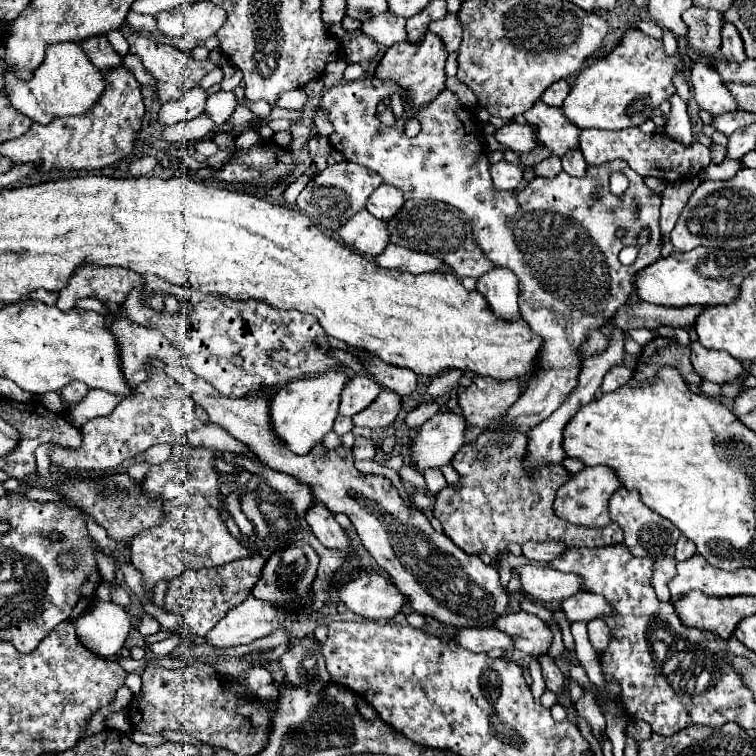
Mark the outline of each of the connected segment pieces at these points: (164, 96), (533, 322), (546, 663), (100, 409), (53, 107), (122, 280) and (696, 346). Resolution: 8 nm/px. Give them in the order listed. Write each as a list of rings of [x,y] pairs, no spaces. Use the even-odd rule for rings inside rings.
[[[124,31],[124,35],[126,35],[128,43],[130,43],[130,53],[138,55],[142,59],[144,67],[148,69],[148,73],[152,73],[152,77],[156,79],[156,99],[160,103],[168,103],[168,101],[180,99],[186,91],[194,89],[208,71],[218,67],[212,59],[198,61],[198,59],[192,57],[192,53],[182,51],[182,49],[178,49],[174,45],[162,45],[162,43],[152,41],[152,39],[140,37],[136,33],[126,33],[126,31]]]
[[[362,77],[358,81],[344,81],[336,83],[334,87],[326,89],[322,95],[322,107],[330,113],[330,121],[334,125],[334,133],[330,135],[330,143],[352,163],[364,165],[376,171],[384,183],[394,185],[404,191],[406,199],[432,199],[444,201],[460,209],[472,223],[476,245],[482,253],[496,265],[514,271],[520,281],[520,313],[522,319],[530,325],[530,329],[542,337],[542,347],[536,357],[536,369],[530,375],[530,383],[522,393],[520,401],[512,405],[506,417],[506,431],[520,431],[528,433],[540,421],[550,417],[564,399],[576,389],[578,375],[582,369],[582,355],[580,345],[586,343],[588,331],[598,331],[604,327],[608,319],[616,315],[616,311],[628,301],[628,295],[634,291],[636,275],[660,259],[662,239],[660,239],[660,197],[644,183],[644,177],[632,171],[622,161],[612,161],[612,165],[604,165],[604,169],[588,169],[588,177],[568,177],[568,173],[560,173],[554,179],[534,177],[518,195],[516,193],[496,193],[490,181],[490,165],[488,165],[488,151],[478,135],[476,117],[464,109],[458,99],[444,89],[432,105],[424,109],[404,109],[404,115],[396,119],[396,127],[386,127],[376,117],[376,107],[380,101],[388,101],[392,93],[398,89],[392,81],[380,81],[376,77]],[[408,119],[420,121],[420,133],[416,137],[408,137],[404,133]],[[612,173],[624,173],[630,181],[628,191],[622,197],[610,193],[608,179]],[[618,227],[626,227],[628,235],[626,241],[620,241],[614,231]],[[642,227],[652,229],[652,239],[638,251],[638,257],[632,265],[622,265],[618,261],[618,253],[636,243],[636,235]],[[584,243],[590,243],[586,249]]]
[[[544,655],[540,657],[540,663],[542,663],[542,675],[544,675],[544,681],[546,681],[546,687],[552,691],[552,693],[562,693],[564,691],[564,685],[568,683],[566,675],[558,669],[558,665],[552,661],[552,657]]]
[[[90,389],[88,395],[80,401],[80,405],[76,405],[68,411],[68,419],[72,425],[80,427],[80,425],[84,425],[84,421],[108,415],[118,405],[118,401],[120,399],[112,397],[110,393],[104,393],[100,389]]]
[[[78,43],[50,45],[46,49],[44,63],[40,65],[40,69],[36,69],[34,79],[30,83],[16,81],[16,77],[12,77],[12,73],[6,67],[4,67],[4,75],[6,75],[10,103],[40,125],[48,125],[56,117],[86,113],[88,109],[92,109],[92,105],[98,101],[100,93],[106,87],[102,71],[90,63],[90,59],[86,57],[86,53]]]
[[[92,265],[92,269],[80,269],[80,273],[72,275],[68,289],[60,293],[56,305],[60,311],[72,311],[76,309],[76,301],[84,297],[94,297],[110,305],[122,305],[128,293],[143,284],[140,276],[128,269]]]
[[[698,341],[692,343],[692,365],[696,373],[700,373],[702,379],[724,385],[730,381],[736,381],[744,367],[734,357],[728,357],[728,353],[716,353],[712,349],[704,349]]]

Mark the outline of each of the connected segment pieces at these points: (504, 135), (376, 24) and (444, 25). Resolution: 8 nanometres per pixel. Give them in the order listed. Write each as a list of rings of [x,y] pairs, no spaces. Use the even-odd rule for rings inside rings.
[[[516,121],[500,127],[494,131],[494,137],[500,145],[516,151],[516,153],[524,153],[524,151],[532,151],[536,149],[536,141],[534,141],[534,131],[530,125],[520,125]]]
[[[386,11],[386,13],[380,13],[380,15],[370,17],[368,21],[364,21],[360,31],[364,35],[372,37],[376,43],[380,43],[384,47],[392,47],[394,43],[406,41],[404,25],[406,25],[406,19],[396,17],[394,13]]]
[[[446,15],[444,19],[432,23],[430,31],[442,39],[448,53],[458,51],[460,41],[462,41],[462,29],[460,29],[460,21],[456,15]]]

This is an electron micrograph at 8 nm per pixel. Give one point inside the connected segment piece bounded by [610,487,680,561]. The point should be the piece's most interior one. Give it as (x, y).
(647, 534)

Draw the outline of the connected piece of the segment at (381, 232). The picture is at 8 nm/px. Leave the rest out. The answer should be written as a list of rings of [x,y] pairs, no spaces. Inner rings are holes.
[[[366,209],[356,213],[356,217],[352,217],[352,221],[348,221],[348,225],[340,227],[336,233],[352,251],[358,251],[366,257],[378,257],[386,245],[390,245],[390,231],[386,221],[372,217],[372,213]]]

